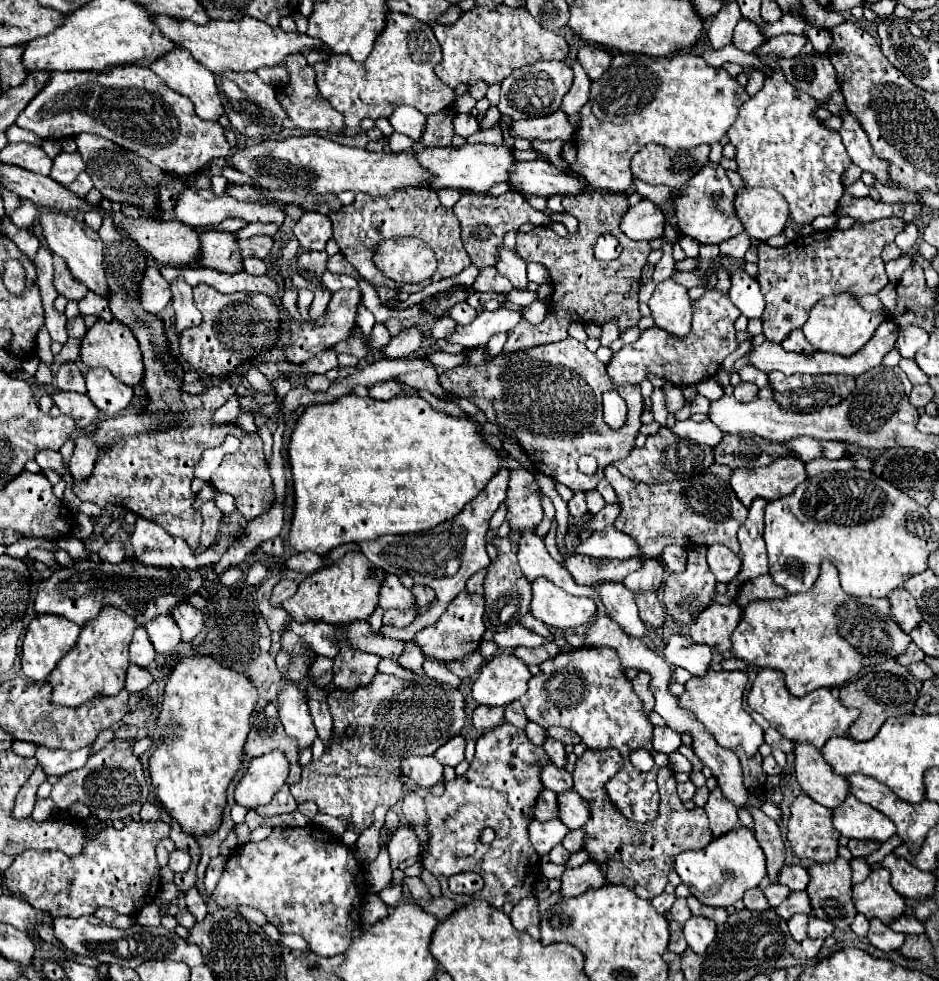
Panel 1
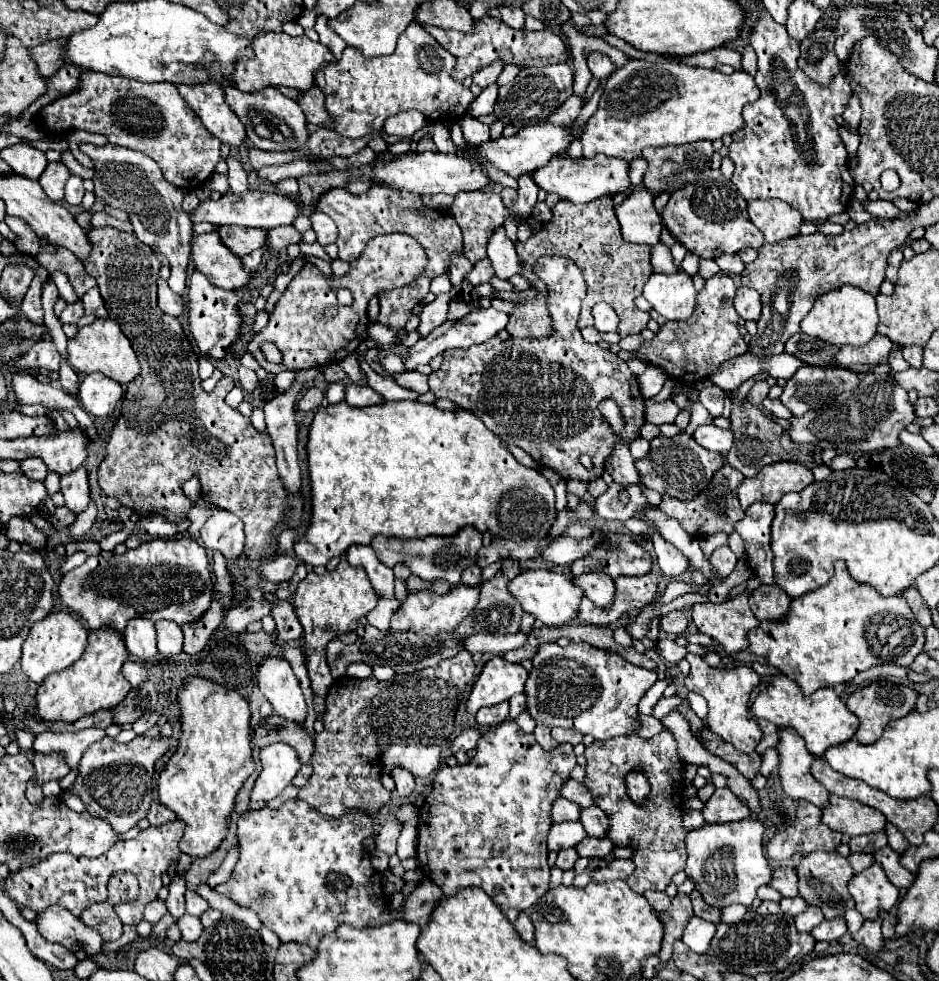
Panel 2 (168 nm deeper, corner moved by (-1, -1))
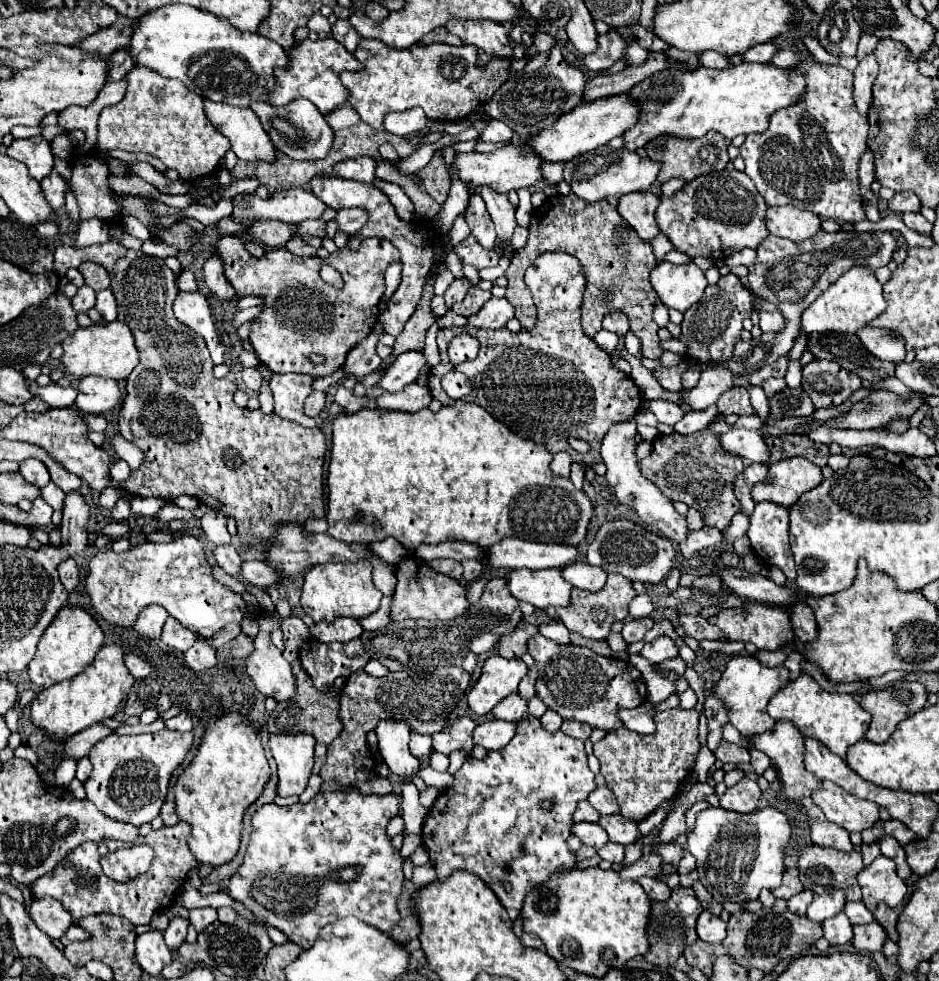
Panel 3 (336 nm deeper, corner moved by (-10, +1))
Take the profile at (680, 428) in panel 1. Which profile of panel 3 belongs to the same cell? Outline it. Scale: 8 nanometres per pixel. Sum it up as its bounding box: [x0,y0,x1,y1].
[720,427,768,463]

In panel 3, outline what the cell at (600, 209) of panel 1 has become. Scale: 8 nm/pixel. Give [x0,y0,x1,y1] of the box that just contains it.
[506,193,662,359]

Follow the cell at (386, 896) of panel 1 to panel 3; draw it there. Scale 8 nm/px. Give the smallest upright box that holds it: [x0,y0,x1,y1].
[411,863,437,889]

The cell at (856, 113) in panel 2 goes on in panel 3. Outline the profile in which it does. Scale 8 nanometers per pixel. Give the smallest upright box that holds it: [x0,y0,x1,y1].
[854,55,878,115]

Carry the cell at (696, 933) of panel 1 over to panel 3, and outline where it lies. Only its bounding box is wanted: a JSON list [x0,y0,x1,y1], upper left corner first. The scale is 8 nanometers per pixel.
[696,909,726,943]

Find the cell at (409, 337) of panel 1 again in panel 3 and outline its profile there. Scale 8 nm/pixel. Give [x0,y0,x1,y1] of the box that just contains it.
[444,277,472,307]

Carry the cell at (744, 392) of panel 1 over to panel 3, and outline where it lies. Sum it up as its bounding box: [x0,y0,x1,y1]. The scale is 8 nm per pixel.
[760,379,786,397]

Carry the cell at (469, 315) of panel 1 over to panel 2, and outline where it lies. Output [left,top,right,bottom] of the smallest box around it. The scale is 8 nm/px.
[449,301,473,319]

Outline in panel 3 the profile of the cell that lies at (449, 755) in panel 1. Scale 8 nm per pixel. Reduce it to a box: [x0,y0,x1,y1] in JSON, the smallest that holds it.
[474,721,516,749]

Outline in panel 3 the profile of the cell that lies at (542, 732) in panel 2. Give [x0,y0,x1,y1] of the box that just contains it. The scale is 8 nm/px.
[540,711,562,731]

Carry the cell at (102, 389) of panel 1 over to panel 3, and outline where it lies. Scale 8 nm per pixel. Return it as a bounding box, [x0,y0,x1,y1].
[74,377,120,415]

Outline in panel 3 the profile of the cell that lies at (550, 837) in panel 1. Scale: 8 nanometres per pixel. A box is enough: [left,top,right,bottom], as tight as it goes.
[572,823,610,849]

